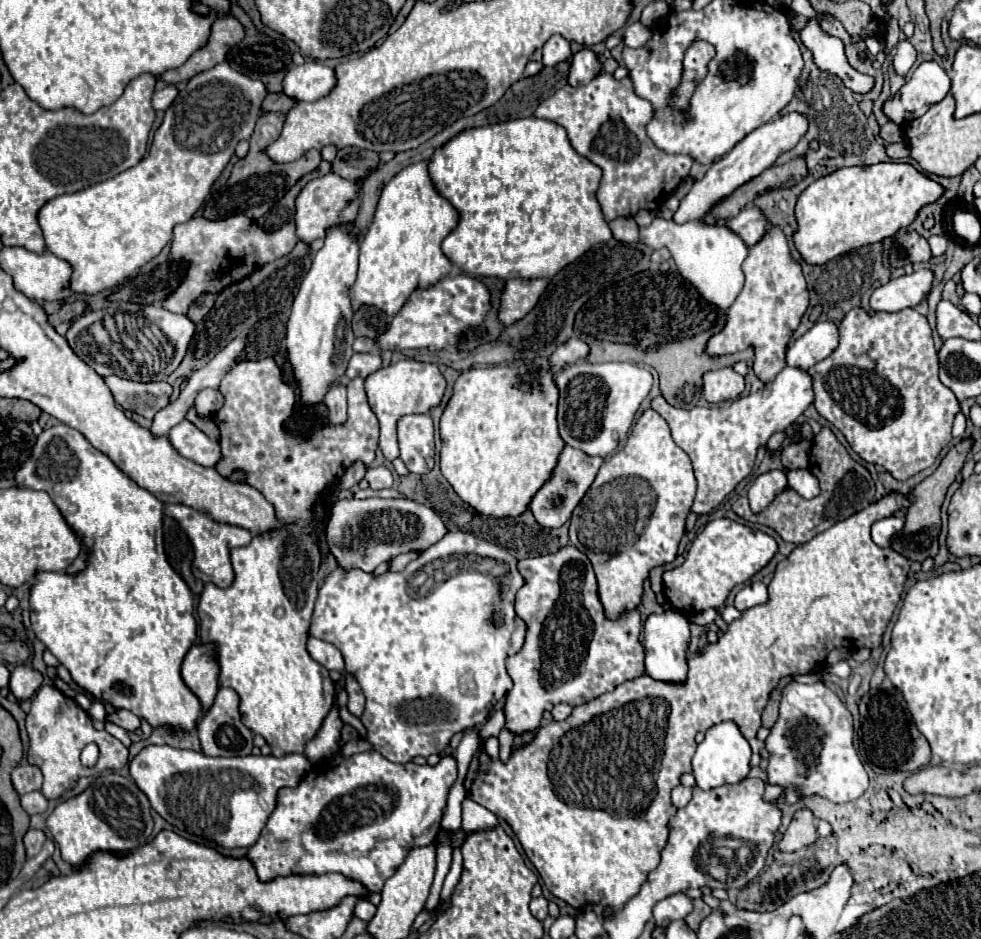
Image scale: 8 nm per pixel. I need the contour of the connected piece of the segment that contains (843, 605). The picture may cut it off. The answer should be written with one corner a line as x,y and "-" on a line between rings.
890,491
886,493
882,499
870,503
866,509
854,513
852,517
844,519
842,523
836,523
834,527
826,529
824,533
818,533
812,541
798,545
784,561
778,563
774,579
770,583
770,601
768,605
756,605
752,609
746,609
742,613
740,619
732,621
726,629
726,633
716,641
716,643
708,643
706,649
700,655
692,655
688,657
688,681
684,685
664,685
662,681
652,681
652,677
642,675
638,679
626,681
622,685
618,685
614,691
600,695
596,701
584,703
574,707
572,717
568,717
568,721
552,721
546,727
540,727
534,735
534,741
518,751
514,751
508,759
508,763
502,761
488,761
488,755
482,753
480,755
480,775
474,779
472,783
472,799
476,803
480,803
482,807
490,809
494,815
498,815
500,819
504,819
512,831
516,833
518,841
522,843
528,859
532,861
532,865
536,867
536,871
540,873
544,885
550,889
550,893
562,901
566,901
568,905
572,905
576,911
594,911
598,917
604,917
606,909
620,909
620,905
626,905
638,891
640,885
644,883
644,877
648,877
648,873
652,869
656,869
656,865
660,863
660,853
668,841
668,833
670,833
670,819
676,815
676,807
670,799
670,791
680,783
680,777
684,773
692,773
692,757
696,751
696,733
698,731
706,731
716,723
722,721
734,721
738,723
740,731
744,733
746,739
756,737
756,731
762,727
762,711
768,703
770,693
774,691
774,687
778,685
778,681
786,675
806,675
806,673
814,673
818,671
824,663
826,663
826,655
836,649
836,647
846,647
846,649
876,649
882,643
882,635
892,619
892,613
902,597
904,591
904,581
910,569
910,561
896,553
896,551
884,551
882,547
878,547
872,537
870,537
870,527
872,523
884,519
884,517
892,517
896,511
900,509
908,509
910,507
910,499
908,495
902,495
898,491

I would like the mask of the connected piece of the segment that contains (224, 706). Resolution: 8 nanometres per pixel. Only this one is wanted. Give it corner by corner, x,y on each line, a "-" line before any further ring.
220,687
216,693
216,699
212,707
206,711
206,715
198,723
198,737
202,743
202,751
212,757
238,757
238,755
250,755
252,751
252,737
254,733
244,727
238,713
240,697
230,687

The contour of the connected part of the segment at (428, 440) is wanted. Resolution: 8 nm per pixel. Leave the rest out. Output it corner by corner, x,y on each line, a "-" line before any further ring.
408,415
398,421
400,459
412,473
428,473
434,467
434,427
432,417

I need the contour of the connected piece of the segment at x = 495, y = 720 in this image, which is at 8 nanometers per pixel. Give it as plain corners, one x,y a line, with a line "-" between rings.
496,709
490,717
488,717
488,721
480,727
480,737
486,741
488,737
498,737
500,735
500,731
502,731
502,727
504,727
504,713
502,713
502,709

